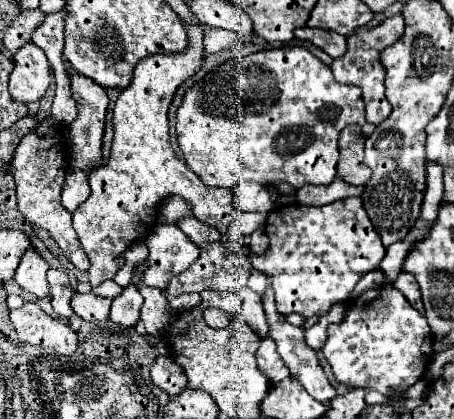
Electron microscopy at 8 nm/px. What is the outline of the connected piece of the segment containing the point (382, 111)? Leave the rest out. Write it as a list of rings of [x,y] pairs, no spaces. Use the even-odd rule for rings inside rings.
[[[402,16],[388,18],[380,26],[370,28],[370,30],[358,30],[356,34],[348,36],[346,54],[336,58],[332,62],[332,66],[330,66],[332,72],[334,72],[334,78],[340,84],[356,84],[356,86],[362,88],[362,96],[364,96],[364,102],[366,102],[366,120],[370,124],[376,124],[376,126],[380,122],[384,122],[390,116],[390,112],[392,112],[392,106],[390,106],[390,102],[384,96],[384,68],[378,62],[380,60],[380,52],[384,48],[392,46],[402,36],[402,30],[404,30],[404,18]]]

